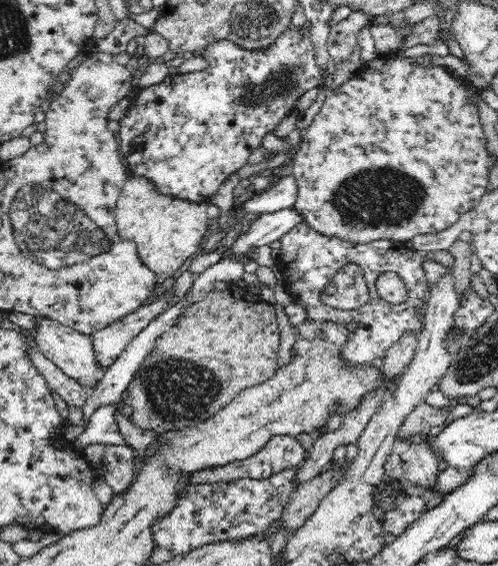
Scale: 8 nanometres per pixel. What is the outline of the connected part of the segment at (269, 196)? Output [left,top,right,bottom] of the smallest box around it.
[239,176,298,218]

